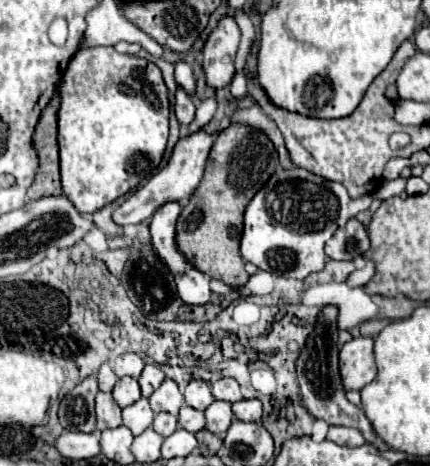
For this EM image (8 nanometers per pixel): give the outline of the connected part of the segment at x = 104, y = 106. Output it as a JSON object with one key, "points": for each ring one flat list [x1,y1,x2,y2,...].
{"points":[[114,47,80,49,62,77,58,89,58,149,60,149,60,179,64,195,80,213,94,213,114,199,126,195,154,169,158,169,168,141,168,89,160,69,140,57,122,55]]}

